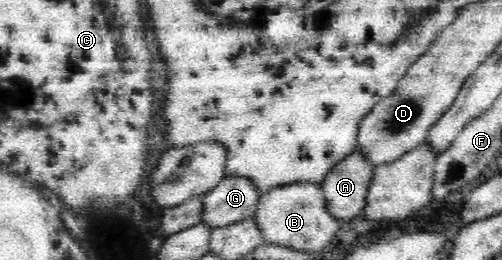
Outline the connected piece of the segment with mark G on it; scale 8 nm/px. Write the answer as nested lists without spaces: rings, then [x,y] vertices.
[[[226,175],[203,196],[202,222],[209,228],[225,228],[255,216],[260,192],[246,178]]]

